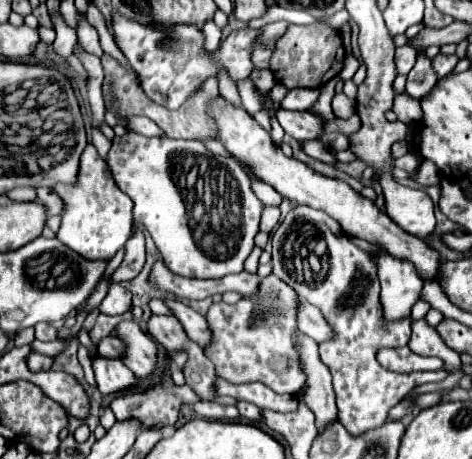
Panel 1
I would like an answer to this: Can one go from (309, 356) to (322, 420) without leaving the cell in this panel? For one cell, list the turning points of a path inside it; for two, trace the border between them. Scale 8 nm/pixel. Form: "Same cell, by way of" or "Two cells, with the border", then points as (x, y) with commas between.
Same cell, by way of (319, 388)

